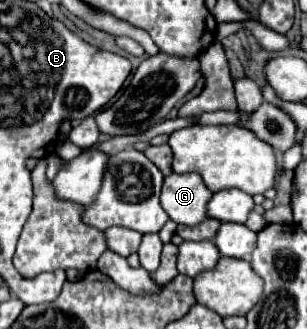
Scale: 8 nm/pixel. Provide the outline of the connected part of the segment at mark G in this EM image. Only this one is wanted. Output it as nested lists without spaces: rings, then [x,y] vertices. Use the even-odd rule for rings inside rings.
[[[170,174],[164,178],[160,202],[176,224],[196,226],[206,218],[206,206],[212,192],[200,174]]]

